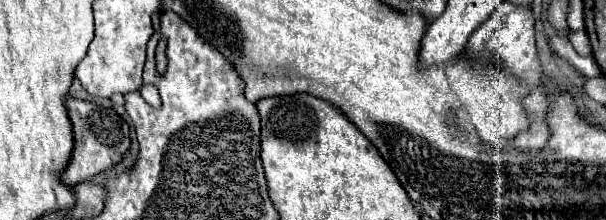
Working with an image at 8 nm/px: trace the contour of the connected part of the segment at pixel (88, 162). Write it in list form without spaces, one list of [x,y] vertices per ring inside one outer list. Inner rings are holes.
[[[72,97],[66,99],[66,107],[74,125],[76,147],[68,163],[68,169],[64,169],[60,177],[66,185],[74,187],[82,181],[90,181],[94,175],[106,169],[112,169],[124,157],[124,153],[130,149],[130,127],[112,107],[102,107],[102,105],[82,101],[82,99],[72,99]]]

